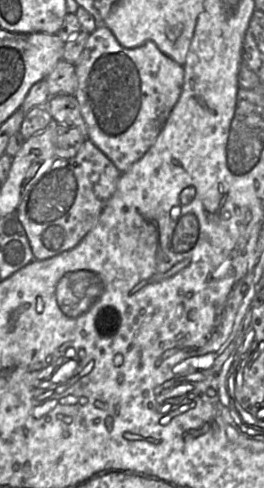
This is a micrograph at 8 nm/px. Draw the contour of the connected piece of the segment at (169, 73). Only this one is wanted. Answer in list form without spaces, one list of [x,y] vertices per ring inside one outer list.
[[[103,24],[89,34],[78,62],[75,64],[77,88],[75,98],[87,127],[89,139],[124,173],[154,144],[183,88],[183,66],[162,53],[155,43],[146,41],[135,48],[125,48]]]

